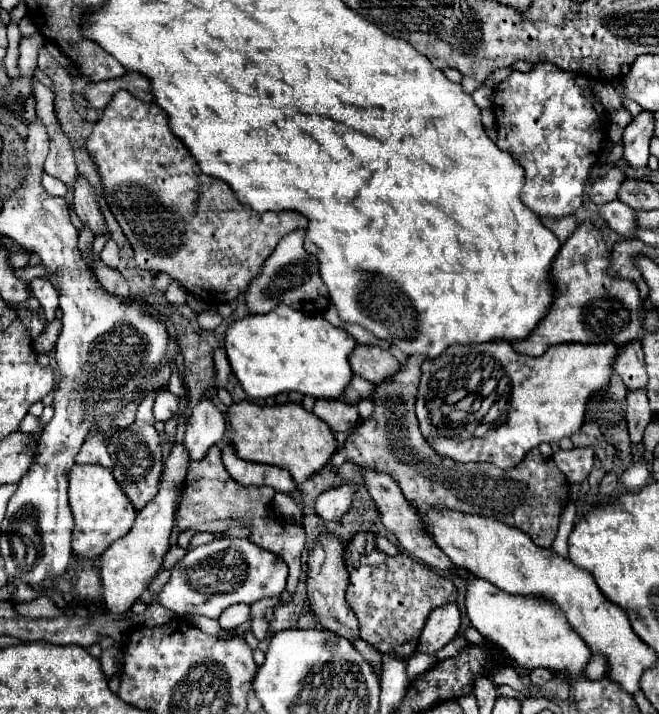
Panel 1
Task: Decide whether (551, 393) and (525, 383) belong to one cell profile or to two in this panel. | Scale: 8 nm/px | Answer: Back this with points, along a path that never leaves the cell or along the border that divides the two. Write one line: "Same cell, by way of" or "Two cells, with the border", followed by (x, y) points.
Same cell, by way of (535, 398)

